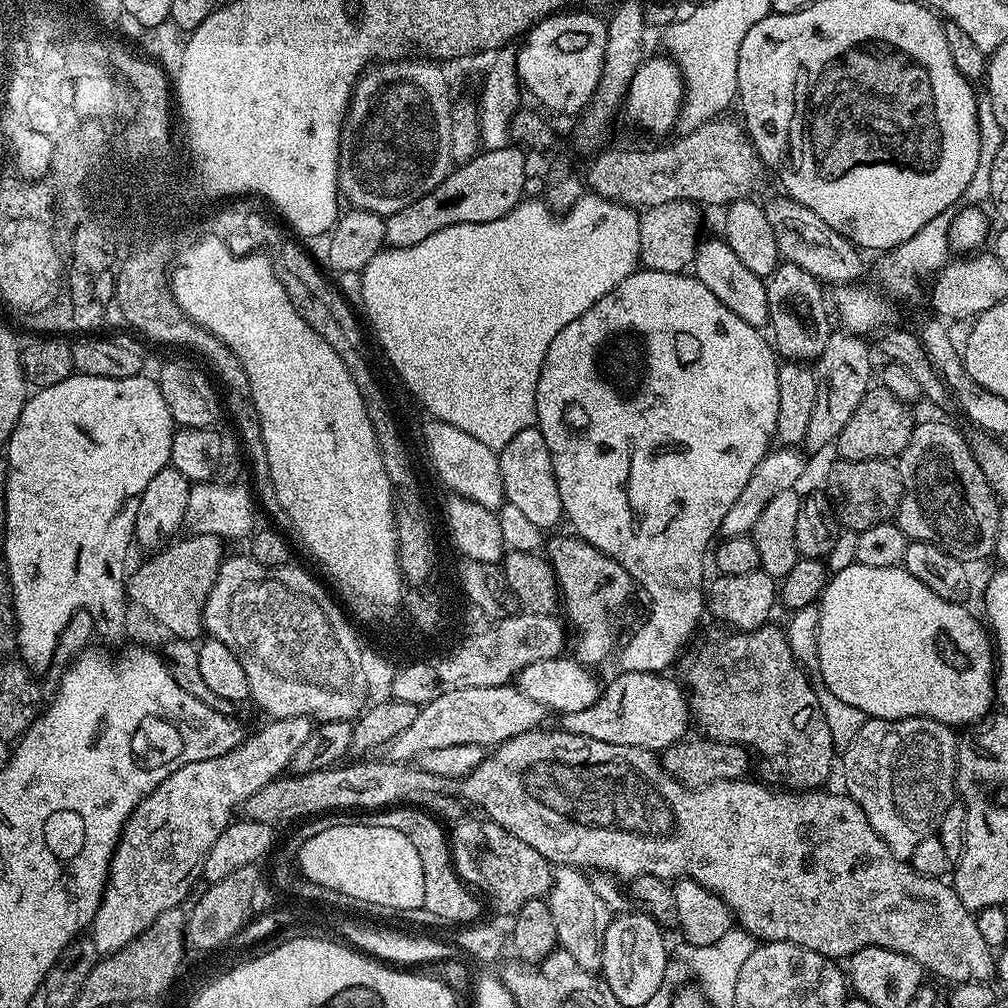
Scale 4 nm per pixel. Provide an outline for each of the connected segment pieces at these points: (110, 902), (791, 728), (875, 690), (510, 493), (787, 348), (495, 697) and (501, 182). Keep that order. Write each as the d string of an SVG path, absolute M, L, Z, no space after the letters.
M299 716L298 718L282 718L281 720L269 719L268 724L264 724L252 737L241 739L237 743L234 750L230 750L226 754L218 754L218 758L206 758L205 760L199 760L198 762L190 762L186 766L182 766L178 770L174 770L174 774L170 774L166 779L150 793L150 795L144 798L144 801L137 806L130 814L130 818L124 824L124 829L120 835L120 841L116 843L116 849L112 855L112 861L108 867L108 880L104 883L104 893L100 899L100 905L98 910L94 914L90 925L90 935L97 953L101 957L114 954L118 950L122 950L122 946L126 946L134 938L138 938L138 934L142 934L142 930L146 930L154 922L154 918L158 918L158 914L162 914L166 910L171 908L181 907L185 902L184 899L188 895L193 895L192 887L196 884L196 879L199 881L204 874L204 863L206 858L210 854L210 846L214 846L214 842L218 842L218 834L222 834L222 830L226 830L228 825L232 823L234 819L234 813L232 811L239 809L245 802L246 798L250 798L250 794L256 793L258 790L262 790L262 786L266 786L271 780L277 779L291 765L291 762L298 752L298 748L302 746L308 738L310 738L314 731L314 724L307 716Z
M769 622L749 632L715 626L709 630L708 636L700 636L693 644L687 645L682 665L685 668L683 683L690 697L690 712L695 723L696 720L700 723L704 731L701 733L707 739L747 746L760 755L760 768L766 775L781 776L792 790L816 790L827 785L824 783L832 772L834 745L830 722L826 722L819 691L815 687L812 689L808 681L809 673L790 650L785 629L774 625Z
M858 563L852 564L829 579L824 588L824 595L818 601L818 607L820 609L818 673L820 672L821 678L824 679L823 687L829 688L835 696L842 698L842 702L850 702L850 706L858 706L864 711L865 717L873 720L901 720L911 716L925 716L947 724L953 730L960 730L965 726L979 725L993 711L991 708L992 704L994 708L994 641L985 621L979 615L976 617L964 604L952 604L946 598L938 598L938 594L934 594L930 586L922 586L922 582L918 582L918 578L914 578L914 574L907 572L903 566L875 568Z
M539 427L518 430L518 434L514 434L510 442L506 442L506 446L498 455L505 501L518 506L518 511L542 530L549 530L548 528L554 527L562 520L562 498L558 494L558 482L554 478L550 450L546 450L546 438L542 438Z
M787 262L776 265L767 285L768 323L775 351L788 362L816 361L822 350L826 350L826 342L830 342L834 331L834 325L828 321L830 304L824 301L825 285L802 270L802 266Z
M516 686L454 690L423 705L417 711L414 722L410 722L410 726L406 726L406 730L402 730L402 734L395 736L386 746L386 756L397 762L412 762L426 750L438 750L445 746L495 746L523 732L539 729L544 715L546 709L543 705L534 702L534 698L526 698L526 694L522 694Z
M509 146L502 149L481 150L470 160L453 167L434 190L414 198L409 206L385 217L385 243L391 248L418 246L430 234L459 224L481 224L501 220L510 214L525 199L526 185L530 179L528 164L524 161L519 147Z

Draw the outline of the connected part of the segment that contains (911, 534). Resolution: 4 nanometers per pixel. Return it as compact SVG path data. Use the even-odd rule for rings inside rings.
M924 420L921 424L919 421L913 427L906 450L898 458L898 467L904 493L894 522L907 534L909 541L925 540L936 544L969 566L975 565L975 560L984 560L995 553L1001 505L986 482L986 474L982 474L978 466L973 445L964 441L963 434L954 425L943 424L940 420Z

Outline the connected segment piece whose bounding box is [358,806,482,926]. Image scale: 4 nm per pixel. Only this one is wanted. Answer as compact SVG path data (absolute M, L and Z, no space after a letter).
M393 806L379 810L361 811L358 820L362 824L390 826L394 830L406 834L406 838L410 838L410 842L414 842L414 850L418 850L418 858L422 861L423 911L425 913L429 912L434 919L445 920L448 924L456 924L455 926L474 925L481 919L481 897L456 873L456 868L452 864L450 840L446 835L445 825L437 817L430 815L419 806Z

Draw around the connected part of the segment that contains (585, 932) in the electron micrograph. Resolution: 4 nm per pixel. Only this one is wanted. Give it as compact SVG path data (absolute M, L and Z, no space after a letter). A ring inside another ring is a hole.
M559 865L553 871L552 888L546 899L553 915L559 947L570 954L584 970L599 973L604 932L614 916L612 909L595 893L591 879L581 869L571 865Z

